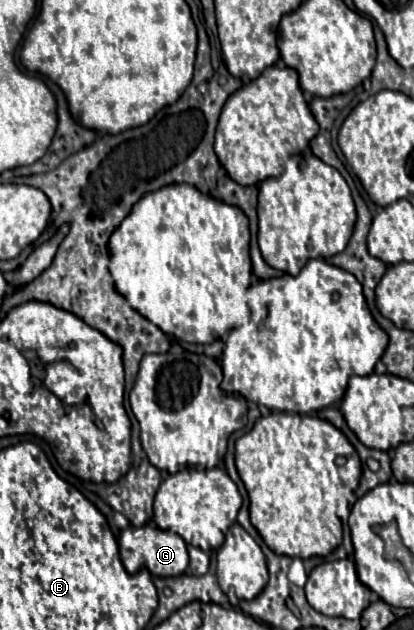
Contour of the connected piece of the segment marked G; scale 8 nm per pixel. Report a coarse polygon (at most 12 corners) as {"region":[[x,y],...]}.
{"region":[[152,526],[120,534],[120,558],[130,574],[180,576],[186,542]]}

